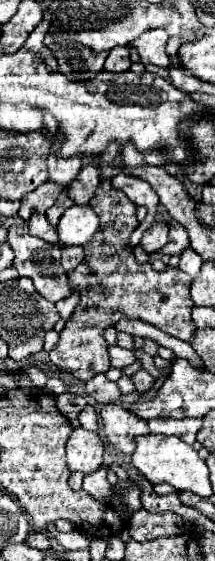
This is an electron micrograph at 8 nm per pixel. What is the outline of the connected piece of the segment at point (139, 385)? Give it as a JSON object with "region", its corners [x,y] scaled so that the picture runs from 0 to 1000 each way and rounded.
{"region":[[[679,660],[623,663],[623,667],[605,667],[595,674],[633,684],[633,695],[642,695],[642,699],[679,699],[679,695],[716,684],[716,674],[707,674],[707,670],[698,670],[698,663],[679,663]]]}

